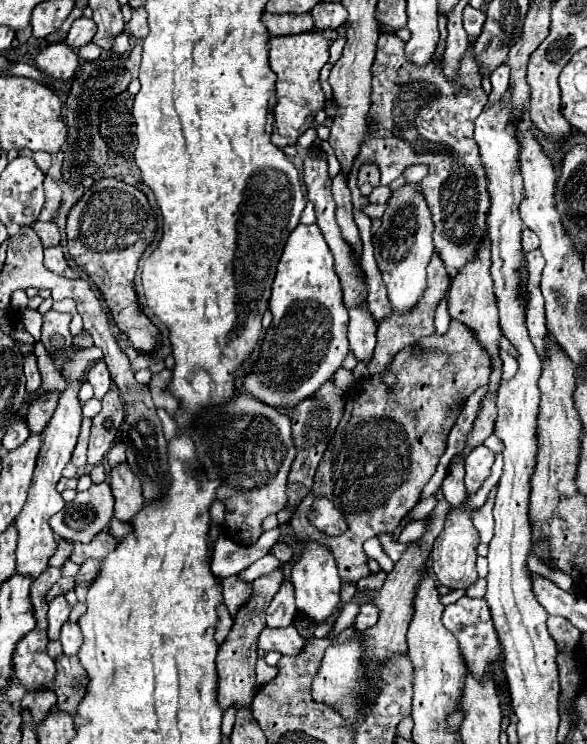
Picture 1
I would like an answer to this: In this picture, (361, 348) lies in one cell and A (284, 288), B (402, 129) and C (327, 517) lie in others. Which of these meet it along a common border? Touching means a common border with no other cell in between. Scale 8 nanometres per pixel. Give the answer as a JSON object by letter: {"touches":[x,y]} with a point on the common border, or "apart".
{"A":{"touches":[347,330]},"B":{"touches":[371,314]},"C":"apart"}

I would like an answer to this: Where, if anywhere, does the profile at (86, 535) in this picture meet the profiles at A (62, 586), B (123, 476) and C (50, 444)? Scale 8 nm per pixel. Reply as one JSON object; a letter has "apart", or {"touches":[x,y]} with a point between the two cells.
{"A":"apart","B":{"touches":[112,496]},"C":{"touches":[50,525]}}

